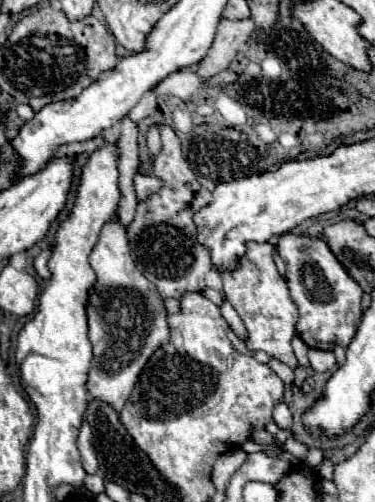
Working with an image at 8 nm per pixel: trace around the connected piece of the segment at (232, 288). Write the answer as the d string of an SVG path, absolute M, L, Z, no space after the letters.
M247 244L247 252L243 260L239 260L239 268L235 268L235 272L221 272L223 292L247 328L245 338L247 350L265 352L271 358L277 358L291 368L297 368L291 338L295 336L299 312L289 298L287 284L283 276L277 272L271 252L273 252L271 244Z

